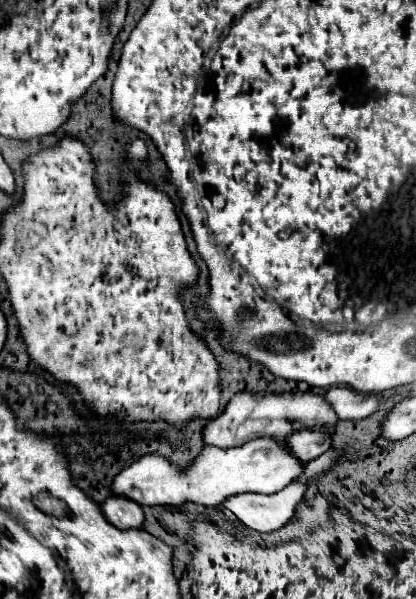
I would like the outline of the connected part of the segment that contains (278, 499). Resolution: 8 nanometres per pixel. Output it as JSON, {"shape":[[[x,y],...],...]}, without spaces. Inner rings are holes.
{"shape":[[[304,482],[288,484],[288,488],[276,494],[236,494],[224,500],[224,508],[228,508],[238,520],[258,532],[274,532],[282,528],[294,514],[296,504],[302,500],[306,492]]]}

